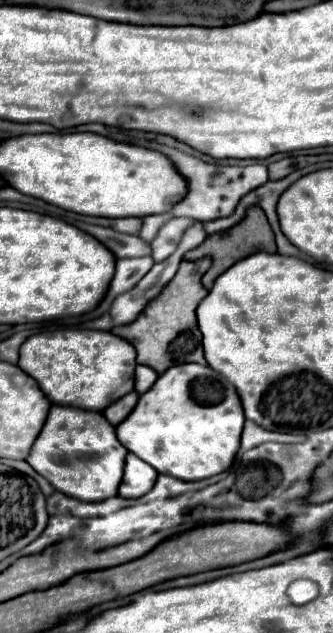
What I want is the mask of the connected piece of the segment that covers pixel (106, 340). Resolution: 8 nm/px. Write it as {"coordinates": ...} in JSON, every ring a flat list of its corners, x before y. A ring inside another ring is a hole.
{"coordinates":[[60,329,28,337,20,347,18,367,38,381,52,403,104,411,120,397,134,391,136,351,126,339,110,331],[56,361,60,361,60,365,56,365]]}

